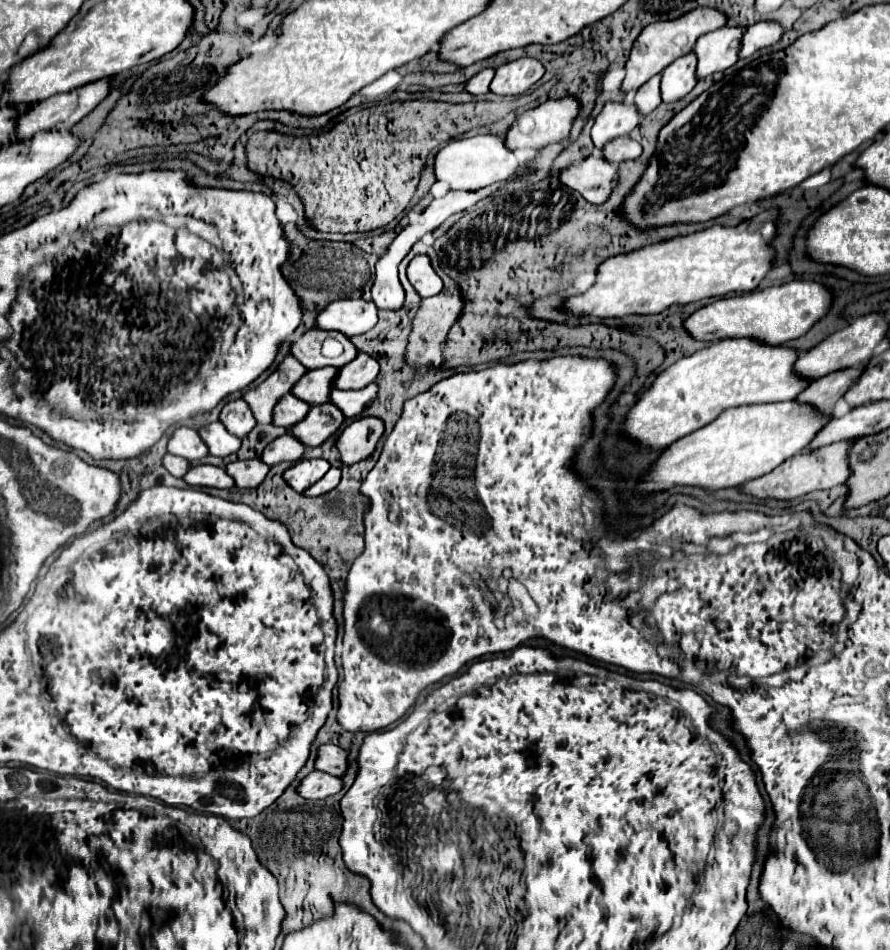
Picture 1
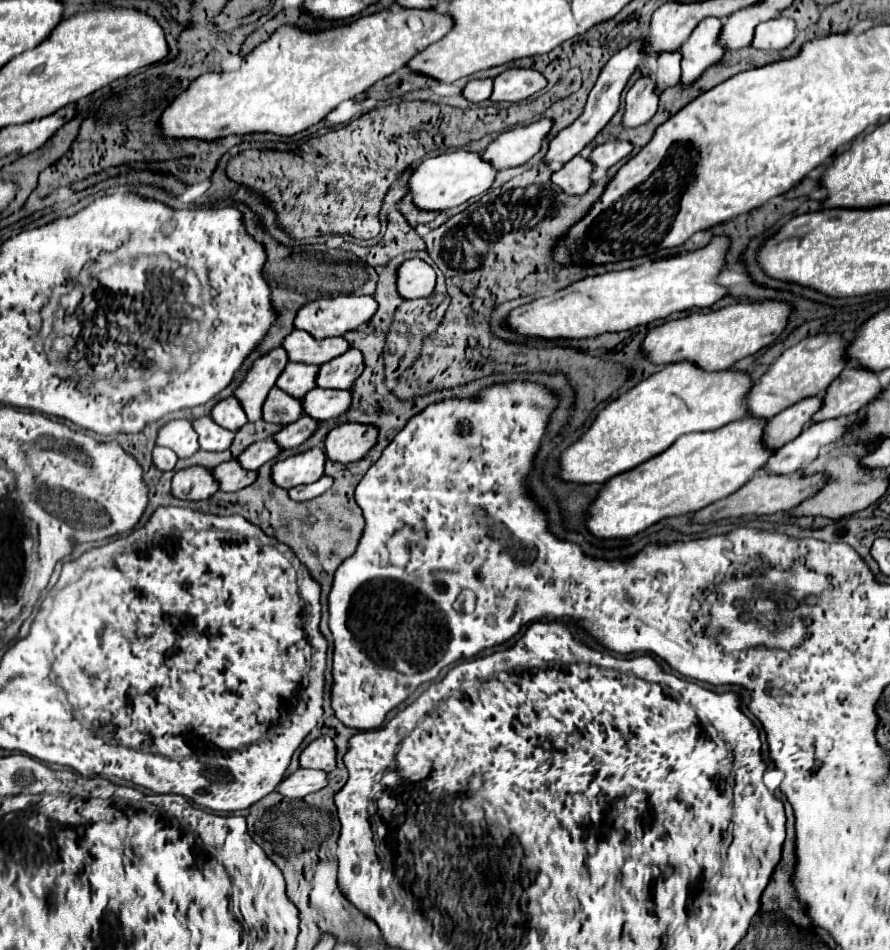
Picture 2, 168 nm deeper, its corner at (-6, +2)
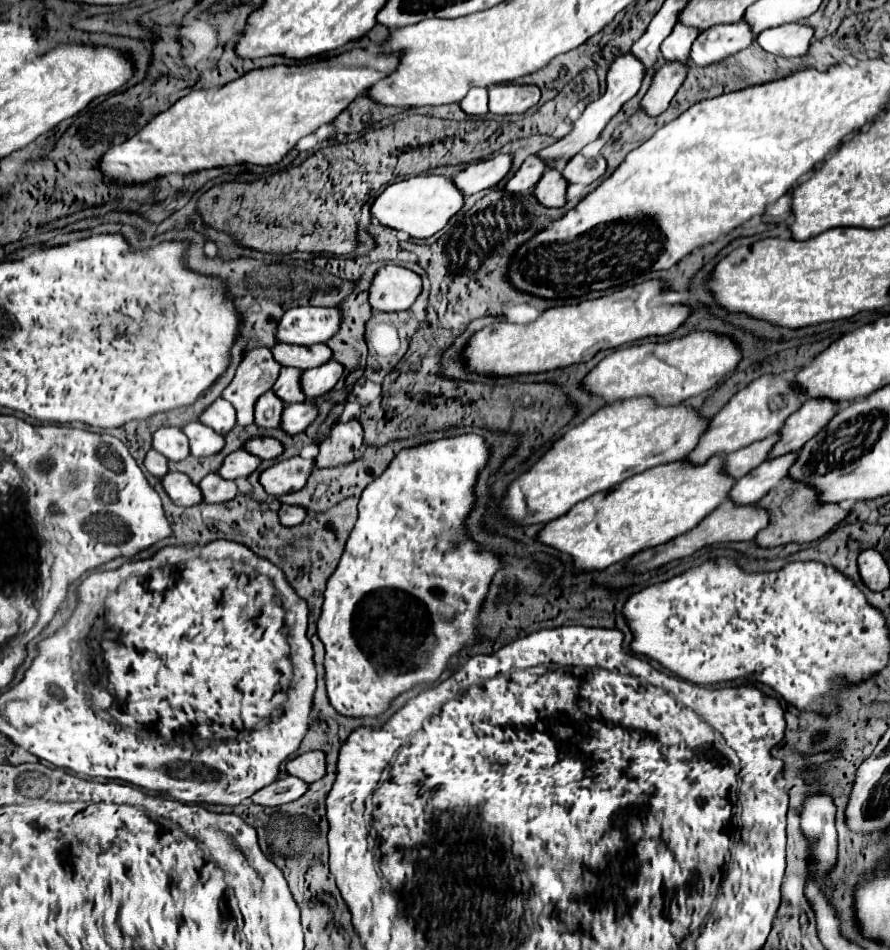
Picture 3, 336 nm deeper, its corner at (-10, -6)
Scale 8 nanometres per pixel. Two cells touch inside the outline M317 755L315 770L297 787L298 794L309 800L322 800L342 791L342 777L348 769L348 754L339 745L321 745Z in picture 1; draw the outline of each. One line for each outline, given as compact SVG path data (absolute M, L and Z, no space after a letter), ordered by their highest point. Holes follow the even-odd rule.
M327 744L318 748L315 770L342 778L348 769L348 754L339 745Z
M323 771L309 773L297 787L298 794L309 800L322 800L342 791L344 781Z

